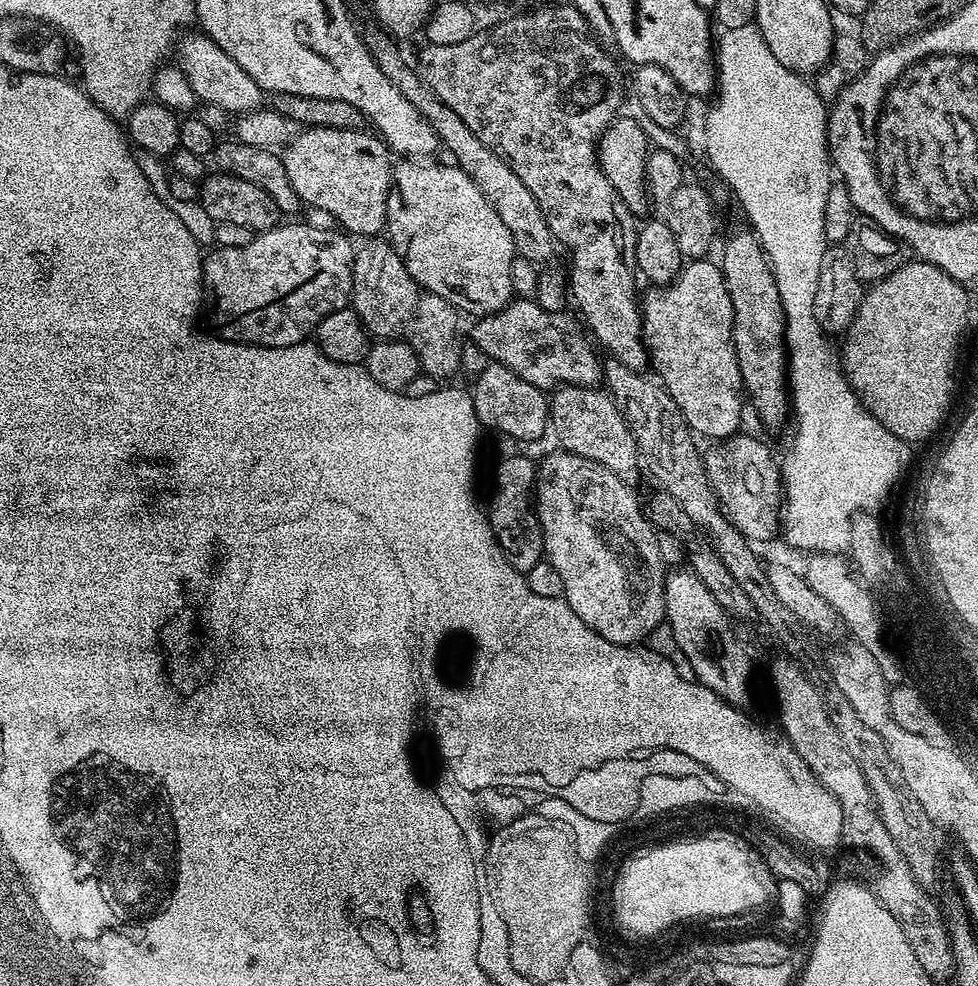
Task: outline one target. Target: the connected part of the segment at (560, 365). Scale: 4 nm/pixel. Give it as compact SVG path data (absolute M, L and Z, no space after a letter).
M516 298L497 307L489 316L479 317L472 328L472 340L488 355L489 361L514 370L514 374L518 374L518 378L526 378L526 382L530 382L538 389L555 390L565 384L579 384L582 388L599 385L602 380L601 357L596 357L596 352L592 349L593 341L586 335L585 329L578 323L577 317L568 315L567 311L542 310L532 298Z

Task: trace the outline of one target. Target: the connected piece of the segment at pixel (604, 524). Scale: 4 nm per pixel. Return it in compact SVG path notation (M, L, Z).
M555 451L550 453L544 461L539 461L538 475L534 485L534 507L536 516L540 520L540 529L544 535L546 561L551 566L554 566L554 569L558 570L559 577L562 578L562 586L564 587L562 599L570 606L570 610L574 610L574 614L578 614L578 618L582 618L582 622L586 622L586 626L590 626L590 630L594 630L598 635L615 644L639 645L641 642L647 641L649 634L659 624L665 623L666 620L664 614L664 578L666 567L664 568L664 560L660 557L660 544L656 541L656 536L658 537L657 529L649 522L647 516L644 515L641 501L636 501L636 496L632 493L635 491L629 485L623 484L610 470L606 470L604 464L587 460L573 452Z

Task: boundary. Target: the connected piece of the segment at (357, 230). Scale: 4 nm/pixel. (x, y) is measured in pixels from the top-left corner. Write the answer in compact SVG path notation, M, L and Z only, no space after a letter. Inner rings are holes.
M304 128L283 149L282 157L290 185L305 205L318 206L318 210L327 210L329 214L334 214L337 225L353 237L372 238L385 231L394 160L391 160L393 157L390 149L379 135L354 128Z

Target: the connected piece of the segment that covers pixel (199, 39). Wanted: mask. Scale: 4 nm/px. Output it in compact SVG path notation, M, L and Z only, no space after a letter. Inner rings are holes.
M185 31L175 41L174 56L176 52L175 63L188 77L197 101L220 106L229 114L254 112L261 107L262 89L258 82L254 82L254 78L250 78L250 74L246 74L246 70L242 70L242 66L238 66L238 62L234 62L234 58L230 58L230 54L226 54L226 50L219 48L209 36L204 35L203 31L192 31Z

